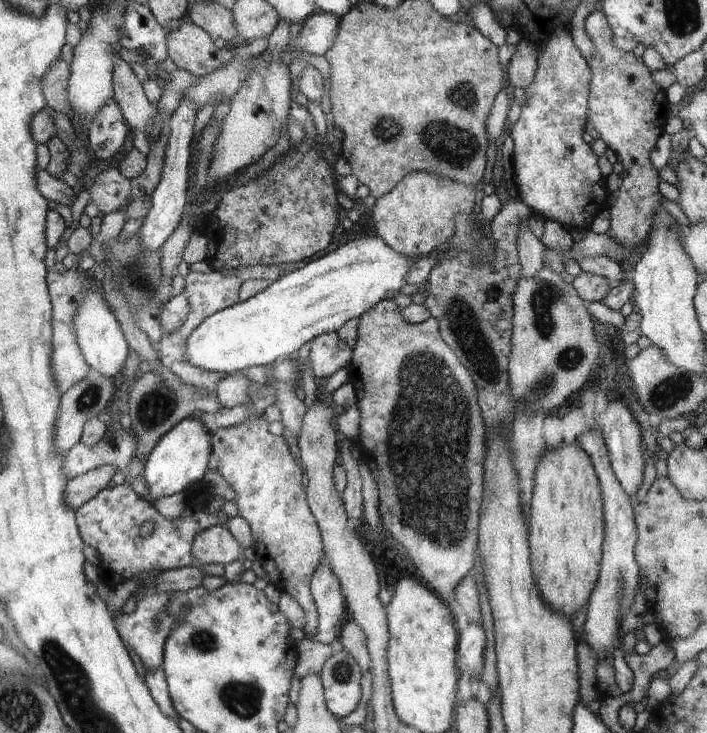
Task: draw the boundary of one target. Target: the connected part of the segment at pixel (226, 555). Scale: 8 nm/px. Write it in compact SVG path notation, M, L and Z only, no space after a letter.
M216 525L199 532L193 540L191 553L202 564L230 564L238 558L248 556L250 550L244 547L232 536L232 533L222 525Z

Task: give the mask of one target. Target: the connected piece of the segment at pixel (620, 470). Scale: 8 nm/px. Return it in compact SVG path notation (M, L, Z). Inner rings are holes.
M613 401L608 402L606 412L601 415L600 430L605 438L612 470L620 481L624 492L630 500L634 501L636 492L640 490L642 480L644 480L644 464L646 461L641 448L641 426L622 402Z

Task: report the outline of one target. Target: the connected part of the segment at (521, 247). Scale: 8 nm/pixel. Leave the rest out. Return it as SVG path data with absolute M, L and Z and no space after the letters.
M522 219L517 232L517 251L522 277L531 277L544 267L543 254L546 249L544 243L528 227L528 219Z

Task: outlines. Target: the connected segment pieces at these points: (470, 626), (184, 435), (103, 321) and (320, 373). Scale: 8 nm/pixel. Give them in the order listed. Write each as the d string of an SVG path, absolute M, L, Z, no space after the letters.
M468 623L459 632L456 666L461 674L481 674L484 666L485 632L478 623Z
M195 414L182 419L162 436L145 462L143 476L148 483L150 495L144 499L153 504L155 498L176 492L191 492L197 487L197 483L203 480L209 469L208 457L213 452L210 437L207 426Z
M100 288L87 291L83 304L75 316L74 328L78 346L89 368L114 380L114 376L121 372L120 370L123 368L124 361L128 356L129 346L119 322L109 309Z
M324 333L311 340L305 348L307 364L318 378L329 378L341 368L348 367L353 350L336 333Z

